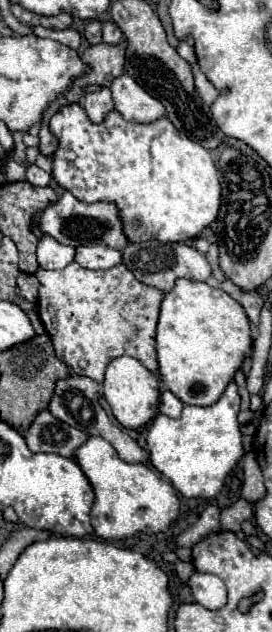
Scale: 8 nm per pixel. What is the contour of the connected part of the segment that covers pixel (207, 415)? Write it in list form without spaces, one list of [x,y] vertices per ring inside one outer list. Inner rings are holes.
[[[232,382],[222,398],[212,406],[184,406],[180,418],[158,414],[148,430],[146,448],[150,462],[164,474],[186,498],[214,498],[228,474],[234,472],[238,460],[244,456],[242,432],[238,426],[240,396]]]

